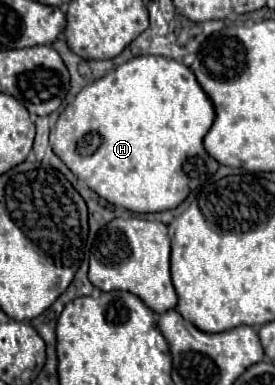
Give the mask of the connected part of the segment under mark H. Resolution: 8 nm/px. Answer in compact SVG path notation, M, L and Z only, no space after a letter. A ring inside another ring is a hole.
M128 46L113 59L95 60L97 80L85 86L73 104L61 112L51 132L53 152L77 178L115 206L139 214L177 208L191 190L207 182L219 168L203 146L203 138L215 120L215 106L191 72L196 57L195 53L187 53L177 62L159 54L133 56Z

